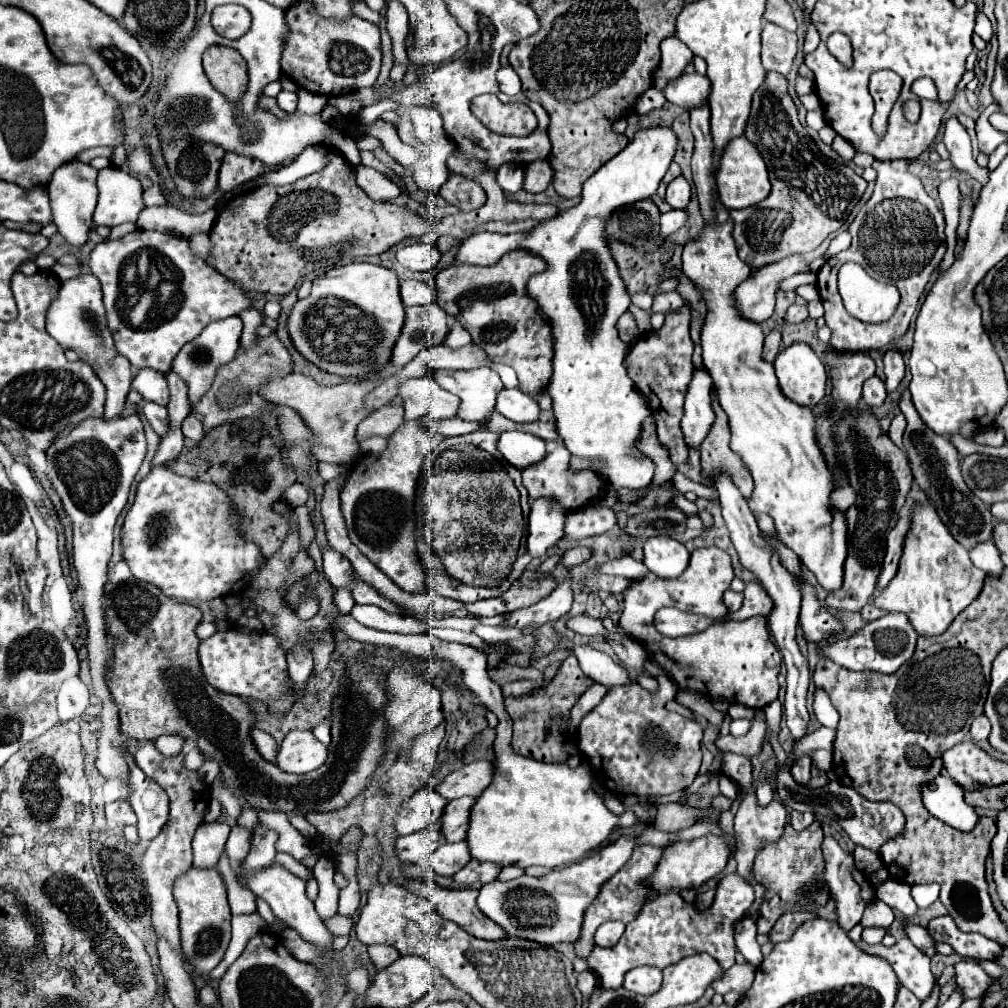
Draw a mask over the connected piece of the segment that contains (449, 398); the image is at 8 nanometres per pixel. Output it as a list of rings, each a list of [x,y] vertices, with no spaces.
[[[432,378],[400,380],[398,394],[404,398],[404,422],[432,416],[434,420],[454,418],[460,400],[434,384]]]

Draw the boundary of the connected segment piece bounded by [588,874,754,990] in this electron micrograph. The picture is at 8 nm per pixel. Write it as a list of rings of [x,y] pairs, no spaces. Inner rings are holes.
[[[728,874],[720,880],[714,904],[706,910],[684,902],[678,892],[658,894],[654,900],[648,900],[636,920],[626,926],[626,932],[614,948],[594,946],[592,954],[588,956],[590,970],[600,978],[602,988],[608,990],[620,988],[624,982],[624,974],[636,966],[656,966],[662,970],[696,952],[708,952],[720,962],[724,970],[728,970],[734,964],[736,954],[734,924],[748,914],[752,902],[752,886],[746,884],[738,874]]]

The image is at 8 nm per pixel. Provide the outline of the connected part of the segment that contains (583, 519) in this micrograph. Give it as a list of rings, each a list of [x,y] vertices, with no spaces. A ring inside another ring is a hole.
[[[586,506],[576,510],[566,524],[566,536],[570,536],[570,540],[582,540],[586,536],[596,536],[602,534],[606,530],[610,530],[616,524],[614,512],[610,508],[594,508],[594,506]]]

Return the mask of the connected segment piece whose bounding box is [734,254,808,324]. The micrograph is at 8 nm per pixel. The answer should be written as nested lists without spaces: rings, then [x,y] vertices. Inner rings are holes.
[[[800,254],[788,256],[780,262],[768,264],[760,268],[752,278],[742,282],[736,292],[736,310],[744,320],[752,320],[756,324],[762,324],[768,320],[774,312],[774,296],[778,292],[778,282],[796,274],[804,272],[808,266]]]

